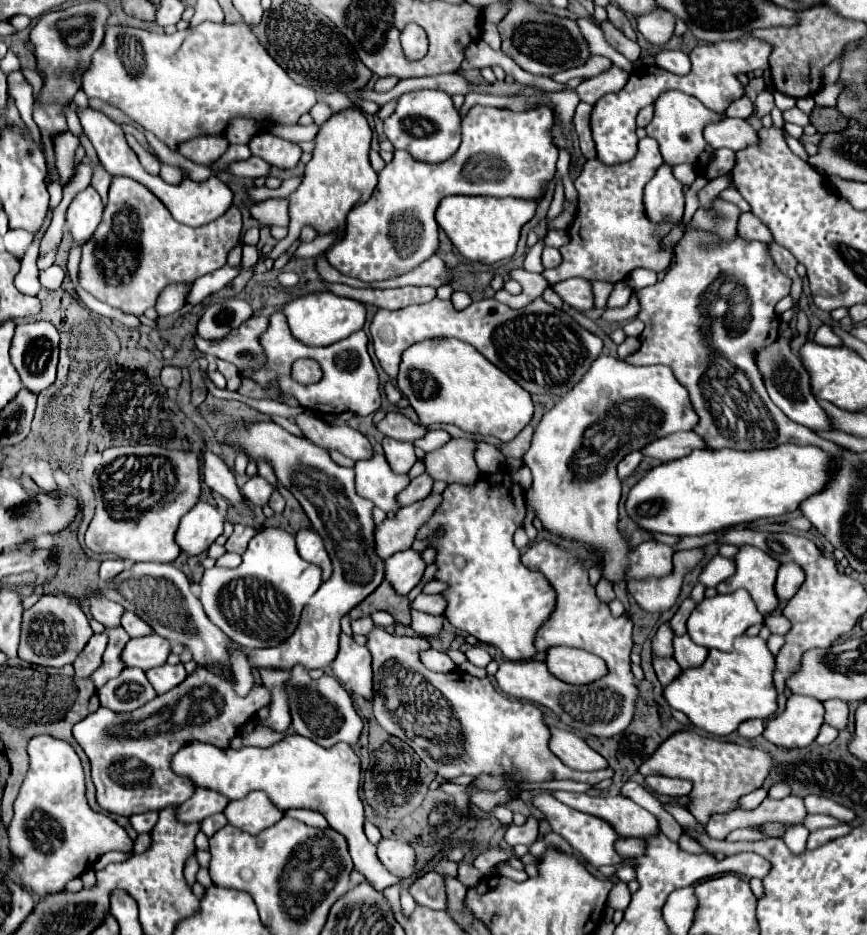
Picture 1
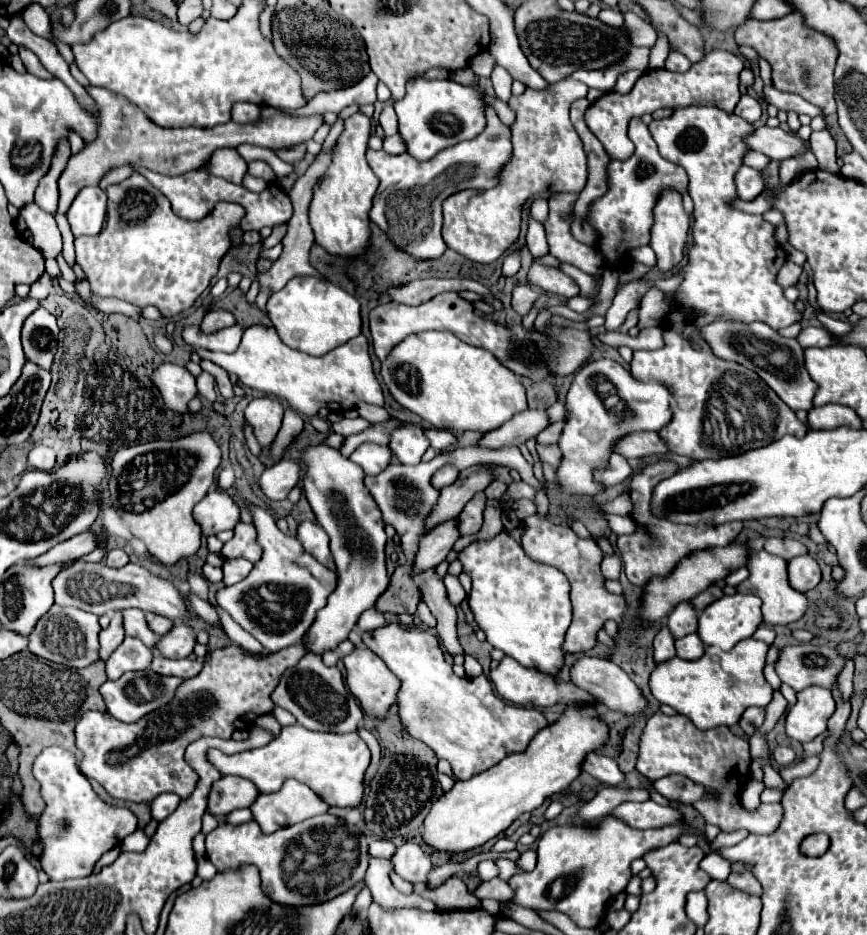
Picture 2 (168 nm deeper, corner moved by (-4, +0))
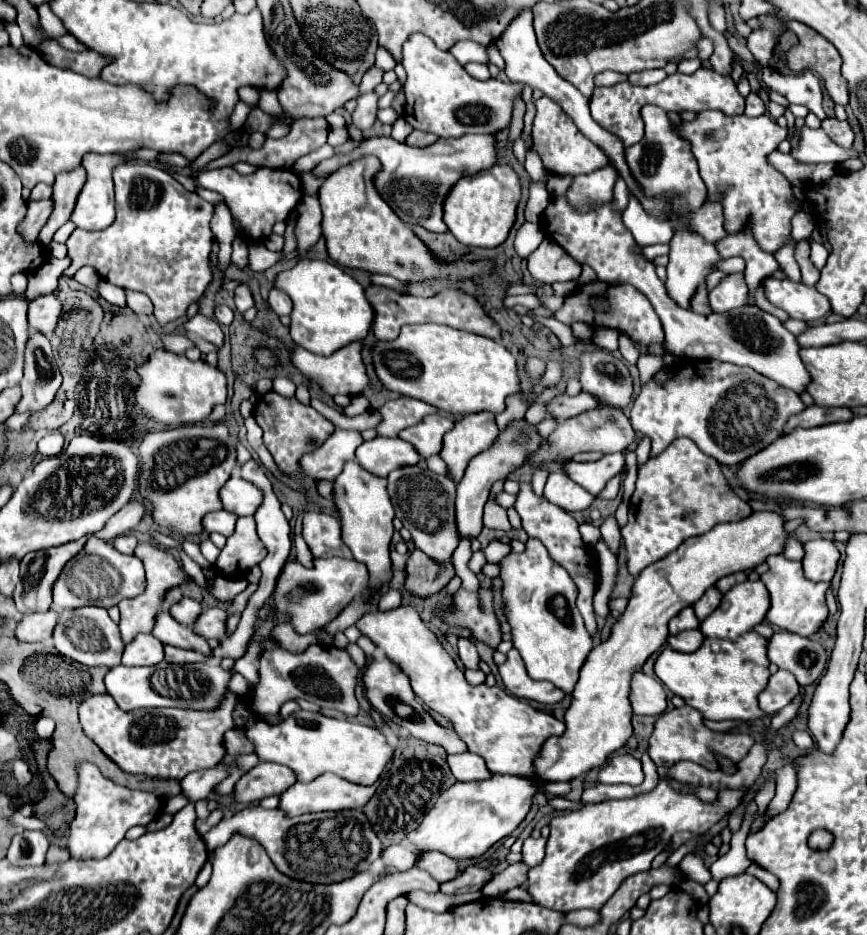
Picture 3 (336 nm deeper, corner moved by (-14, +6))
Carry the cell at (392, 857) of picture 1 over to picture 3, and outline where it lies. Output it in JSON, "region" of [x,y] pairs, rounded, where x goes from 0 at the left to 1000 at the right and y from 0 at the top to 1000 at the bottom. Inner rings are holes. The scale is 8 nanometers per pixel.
{"region":[[[488,910],[488,914],[483,914],[479,927],[490,929],[506,944],[527,938],[527,921],[506,910]]]}

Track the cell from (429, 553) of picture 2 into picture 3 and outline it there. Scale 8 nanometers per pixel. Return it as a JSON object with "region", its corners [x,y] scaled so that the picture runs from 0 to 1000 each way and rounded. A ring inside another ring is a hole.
{"region":[[[592,450],[582,461],[576,463],[571,474],[546,489],[541,493],[541,499],[536,504],[536,510],[527,519],[527,538],[525,538],[525,557],[529,561],[529,574],[532,576],[548,576],[557,566],[557,540],[564,532],[564,523],[573,512],[585,512],[589,504],[599,502],[606,495],[608,484],[617,482],[622,478],[624,467],[617,461],[617,455],[606,455],[606,450]]]}

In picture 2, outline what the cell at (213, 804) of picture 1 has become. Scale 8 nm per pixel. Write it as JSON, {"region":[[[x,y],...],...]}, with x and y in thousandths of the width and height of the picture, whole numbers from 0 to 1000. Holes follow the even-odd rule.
{"region":[[[260,829],[257,833],[246,837],[239,867],[250,874],[257,874],[271,865],[290,863],[296,852],[299,852],[299,844],[294,842],[292,835],[273,829]]]}

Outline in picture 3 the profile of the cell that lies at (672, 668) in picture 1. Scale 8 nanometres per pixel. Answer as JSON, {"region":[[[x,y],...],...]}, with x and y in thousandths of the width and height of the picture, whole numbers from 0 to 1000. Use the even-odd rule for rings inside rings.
{"region":[[[792,649],[781,660],[776,660],[772,664],[772,679],[781,679],[781,677],[785,677],[790,673],[804,673],[804,671],[806,671],[806,664],[804,664],[799,651]]]}

